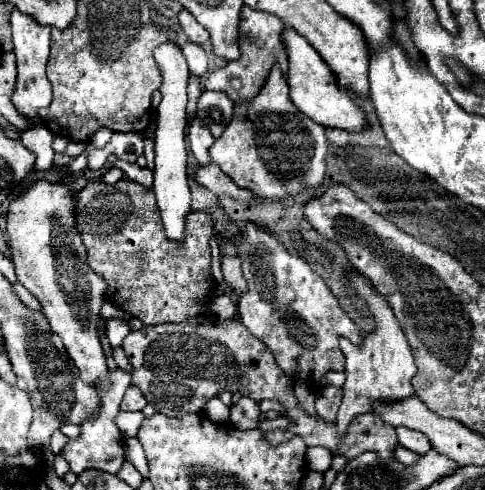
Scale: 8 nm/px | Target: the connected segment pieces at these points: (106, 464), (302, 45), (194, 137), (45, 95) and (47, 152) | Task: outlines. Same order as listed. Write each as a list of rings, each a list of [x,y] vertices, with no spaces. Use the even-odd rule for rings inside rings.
[[[116,370],[112,372],[112,388],[108,392],[100,392],[100,398],[102,398],[102,410],[100,410],[100,416],[88,424],[82,424],[82,434],[76,438],[76,440],[70,440],[64,450],[62,450],[62,456],[68,460],[70,464],[70,470],[74,474],[80,474],[88,468],[96,468],[96,470],[106,470],[110,474],[116,474],[124,462],[124,436],[122,432],[118,430],[114,418],[118,416],[120,412],[120,402],[124,398],[124,392],[126,388],[130,386],[130,374],[122,372],[122,370]]]
[[[286,28],[282,38],[284,38],[286,50],[288,50],[288,58],[290,58],[288,60],[290,62],[288,84],[290,84],[290,98],[296,104],[296,108],[300,112],[304,112],[308,118],[320,122],[322,126],[342,128],[348,132],[362,132],[368,126],[366,112],[356,106],[356,102],[352,100],[348,90],[340,88],[336,74],[328,68],[328,64],[322,60],[322,56],[296,30]]]
[[[194,118],[194,122],[188,128],[188,142],[198,164],[210,164],[210,156],[208,156],[208,146],[212,142],[210,138],[212,136],[208,134],[208,128],[198,118]]]
[[[12,10],[12,40],[14,40],[14,54],[18,60],[18,80],[12,94],[12,102],[16,110],[24,116],[36,116],[40,108],[46,108],[52,100],[50,80],[46,76],[46,62],[50,56],[50,28],[36,22],[32,16]]]
[[[38,124],[38,128],[26,128],[20,132],[20,142],[32,150],[36,154],[36,170],[48,170],[52,166],[52,158],[54,158],[54,150],[52,150],[52,140],[54,134],[42,124]]]

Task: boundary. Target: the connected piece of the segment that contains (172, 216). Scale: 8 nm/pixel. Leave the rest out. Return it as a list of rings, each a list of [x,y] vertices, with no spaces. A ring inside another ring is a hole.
[[[164,44],[156,48],[154,60],[162,72],[162,102],[158,106],[158,128],[154,132],[156,142],[156,168],[154,168],[154,194],[158,200],[160,216],[170,240],[180,242],[184,236],[184,218],[190,212],[190,188],[186,176],[186,86],[188,86],[188,66],[178,44]]]

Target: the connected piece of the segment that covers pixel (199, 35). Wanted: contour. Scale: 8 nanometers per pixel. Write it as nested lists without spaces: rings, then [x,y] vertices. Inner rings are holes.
[[[182,10],[180,14],[178,14],[178,22],[180,22],[180,26],[182,26],[182,32],[188,36],[188,40],[190,42],[196,42],[196,44],[204,44],[204,42],[208,42],[210,40],[210,34],[208,34],[208,30],[188,12],[188,10]]]

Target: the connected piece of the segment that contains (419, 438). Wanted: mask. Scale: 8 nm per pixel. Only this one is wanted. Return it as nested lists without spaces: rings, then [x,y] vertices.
[[[398,426],[396,434],[398,434],[398,442],[404,448],[408,448],[408,450],[412,450],[416,454],[426,454],[432,448],[430,442],[428,442],[428,438],[422,432],[418,432],[418,430],[410,430],[410,428]]]

